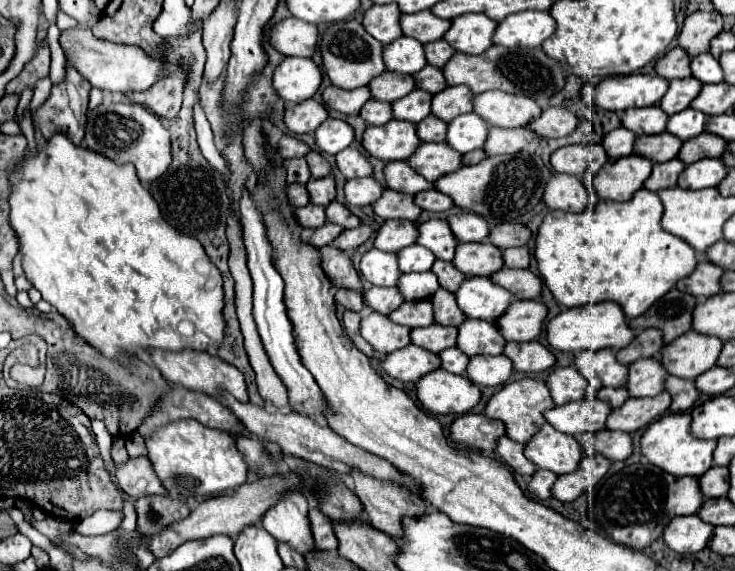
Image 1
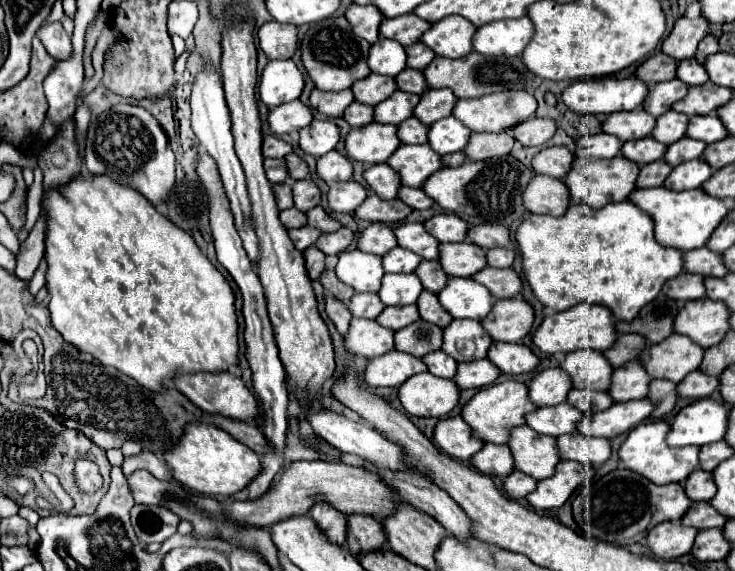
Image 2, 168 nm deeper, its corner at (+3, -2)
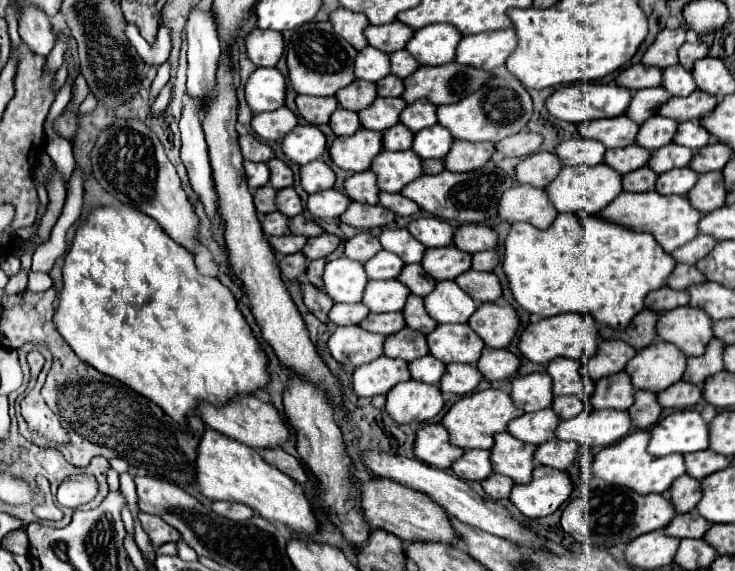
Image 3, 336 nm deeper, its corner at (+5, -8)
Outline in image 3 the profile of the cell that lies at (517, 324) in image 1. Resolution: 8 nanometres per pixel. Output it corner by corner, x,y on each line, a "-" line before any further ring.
479,304
479,308
471,314
467,322
475,334
485,342
489,348
507,348
513,340
519,318
517,312
505,304

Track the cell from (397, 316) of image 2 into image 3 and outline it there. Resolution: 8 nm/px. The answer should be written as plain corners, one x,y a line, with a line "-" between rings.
385,312
385,314
369,314
363,322
359,322
359,326
365,328
367,332
389,336
399,332
405,326
405,322
401,312

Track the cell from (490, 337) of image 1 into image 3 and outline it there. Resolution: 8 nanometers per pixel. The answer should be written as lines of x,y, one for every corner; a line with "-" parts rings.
439,324
427,334
427,346
429,354
443,364
463,362
475,366
485,344
467,324

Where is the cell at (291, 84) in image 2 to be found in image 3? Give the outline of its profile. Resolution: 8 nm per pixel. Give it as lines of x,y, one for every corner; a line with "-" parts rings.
257,68
245,84
245,100
251,112
271,112
285,106
285,86
277,68

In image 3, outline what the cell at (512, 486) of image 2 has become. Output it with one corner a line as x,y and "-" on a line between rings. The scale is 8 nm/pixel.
491,474
489,478
481,480
481,486
489,498
501,500
501,498
509,498
509,492
513,488
513,480
503,474

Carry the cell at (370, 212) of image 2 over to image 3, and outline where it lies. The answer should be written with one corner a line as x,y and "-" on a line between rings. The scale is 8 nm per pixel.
351,202
349,208
339,216
339,220
343,224
349,224
353,228
359,230
369,230
375,226
387,226
391,224
395,218
395,214
387,208
383,208
381,204
369,206
369,204
361,204
361,202

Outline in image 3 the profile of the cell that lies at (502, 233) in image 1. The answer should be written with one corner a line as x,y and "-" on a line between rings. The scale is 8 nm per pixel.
463,224
453,234
453,244
469,254
493,250
497,246
497,232
481,224

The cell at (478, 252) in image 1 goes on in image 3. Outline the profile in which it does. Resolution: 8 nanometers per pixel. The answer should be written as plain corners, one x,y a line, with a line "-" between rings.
455,246
427,248
421,266
435,280
455,280
457,274
471,268
471,254
461,252

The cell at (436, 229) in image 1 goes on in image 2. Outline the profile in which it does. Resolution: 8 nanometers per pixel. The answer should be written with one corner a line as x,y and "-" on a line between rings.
401,224
395,228
401,248
419,254
425,260
439,260
439,240
435,240
423,224

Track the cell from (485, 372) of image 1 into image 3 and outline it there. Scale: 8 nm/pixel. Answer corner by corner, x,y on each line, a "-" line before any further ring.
449,364
445,368
445,374
441,376
439,390
443,394
459,394
465,396
475,390
475,386
481,382
481,372
471,364

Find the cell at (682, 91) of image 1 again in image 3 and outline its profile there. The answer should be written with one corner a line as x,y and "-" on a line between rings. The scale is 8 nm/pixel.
645,88
645,90
637,90
629,102
629,110
625,112
627,118
633,118
633,122
643,124
649,116
655,114
655,110
665,104
671,98
671,94
667,90
659,88

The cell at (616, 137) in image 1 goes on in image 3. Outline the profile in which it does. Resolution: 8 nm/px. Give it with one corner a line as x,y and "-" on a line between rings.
573,138
565,140
557,146
557,158
561,158
563,166
595,166
603,162
605,146
595,140
585,138

